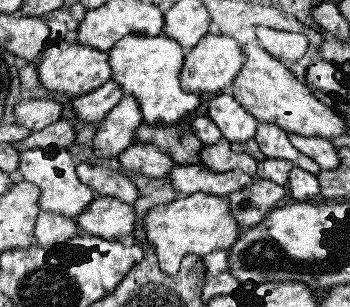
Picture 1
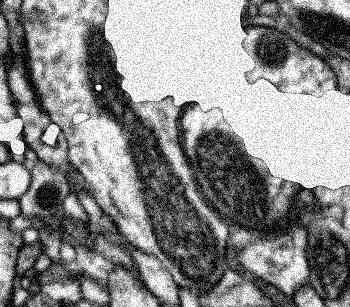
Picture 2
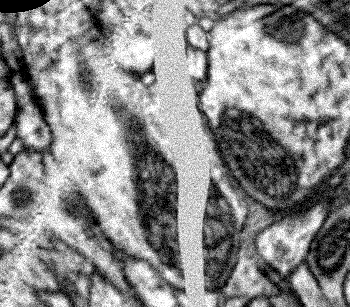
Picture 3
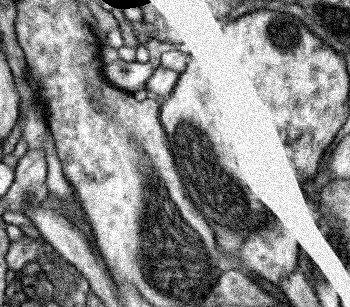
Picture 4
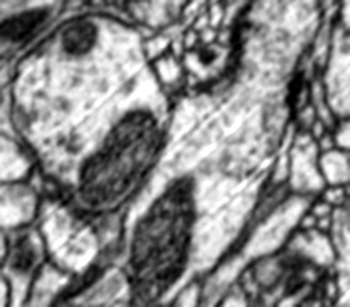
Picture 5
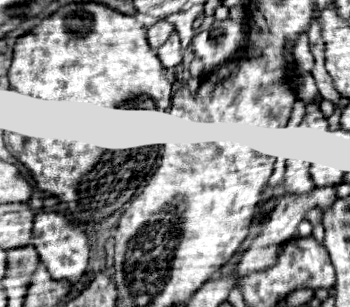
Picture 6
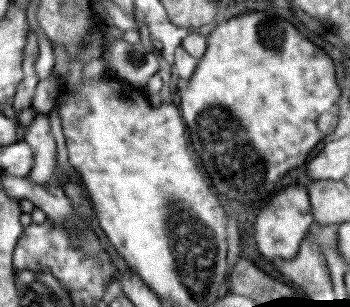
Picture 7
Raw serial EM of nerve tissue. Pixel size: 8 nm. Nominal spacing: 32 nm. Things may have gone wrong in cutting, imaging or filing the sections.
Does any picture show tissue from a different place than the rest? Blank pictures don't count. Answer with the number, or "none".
1

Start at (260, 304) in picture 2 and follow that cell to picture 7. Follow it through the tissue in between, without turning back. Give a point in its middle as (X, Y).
(247, 280)

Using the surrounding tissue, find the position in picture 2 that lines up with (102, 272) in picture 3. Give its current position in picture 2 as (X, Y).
(123, 274)

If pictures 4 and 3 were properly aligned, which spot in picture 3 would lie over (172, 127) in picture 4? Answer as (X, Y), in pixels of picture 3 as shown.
(216, 113)

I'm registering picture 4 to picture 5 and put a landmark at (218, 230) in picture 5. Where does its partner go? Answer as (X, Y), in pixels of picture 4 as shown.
(116, 237)

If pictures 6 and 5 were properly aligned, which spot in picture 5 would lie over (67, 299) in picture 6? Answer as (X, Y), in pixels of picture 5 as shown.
(73, 287)

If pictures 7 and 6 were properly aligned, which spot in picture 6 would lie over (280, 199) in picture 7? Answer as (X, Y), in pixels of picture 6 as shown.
(61, 219)

